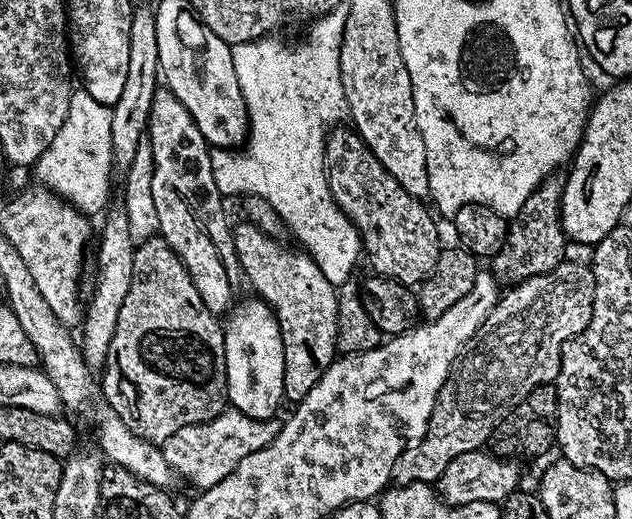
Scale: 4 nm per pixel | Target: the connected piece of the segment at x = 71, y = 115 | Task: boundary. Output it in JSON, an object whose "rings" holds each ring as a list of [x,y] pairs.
{"rings":[[[85,89],[71,90],[68,117],[64,117],[60,133],[52,137],[52,145],[48,145],[46,152],[37,161],[36,170],[42,178],[39,180],[55,195],[61,195],[73,207],[94,217],[98,210],[101,212],[107,206],[105,203],[110,191],[113,160],[110,108],[96,101],[96,97],[92,97]]]}

